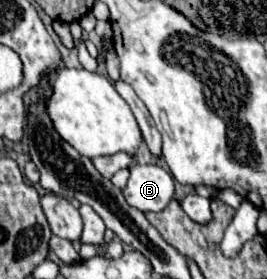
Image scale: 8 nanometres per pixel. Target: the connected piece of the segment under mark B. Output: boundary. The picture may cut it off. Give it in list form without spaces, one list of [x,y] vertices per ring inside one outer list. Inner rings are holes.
[[[136,163],[130,165],[130,177],[122,193],[128,205],[142,213],[162,211],[174,195],[174,181],[172,175],[166,173],[160,165]]]

